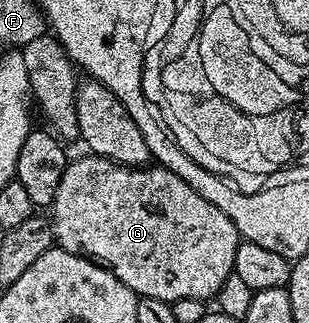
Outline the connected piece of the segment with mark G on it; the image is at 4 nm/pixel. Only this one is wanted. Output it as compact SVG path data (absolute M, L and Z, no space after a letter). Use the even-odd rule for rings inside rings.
M83 154L80 160L72 159L68 163L65 174L61 174L61 186L57 186L55 200L51 203L49 219L51 229L55 231L55 244L58 247L78 256L85 256L88 260L93 260L101 267L109 269L117 278L121 278L121 282L125 282L125 286L129 286L129 290L133 290L141 298L148 296L168 302L181 298L197 298L207 302L210 301L210 296L211 299L218 297L221 286L225 284L225 278L229 278L234 273L237 246L241 243L237 226L233 226L233 222L229 222L229 218L221 214L221 210L217 210L213 202L205 202L205 198L201 198L197 190L185 186L185 182L181 182L181 178L177 178L177 174L173 174L168 168L158 166L127 168L124 164L114 164L113 161L94 154Z

